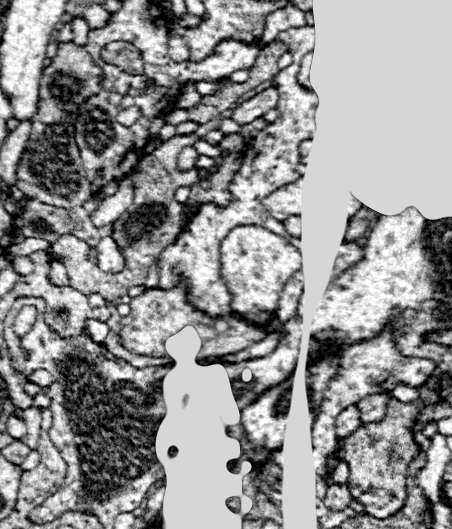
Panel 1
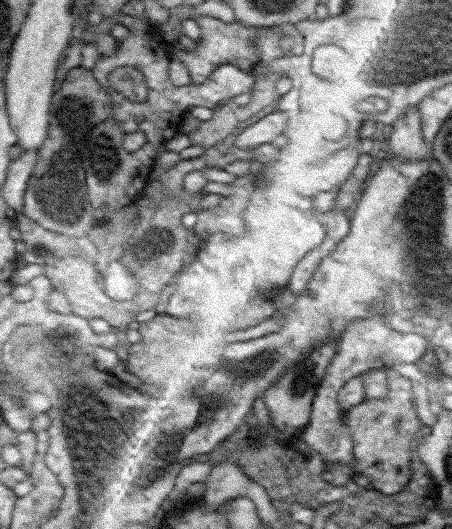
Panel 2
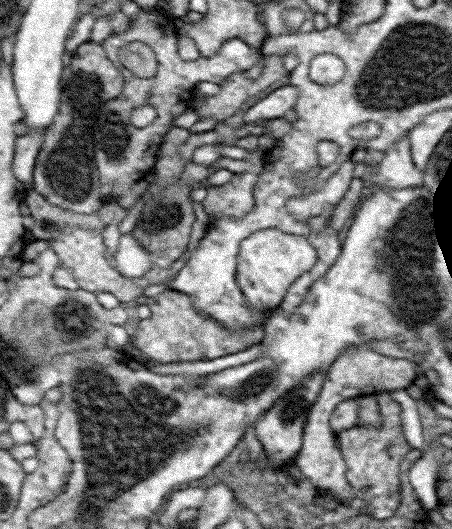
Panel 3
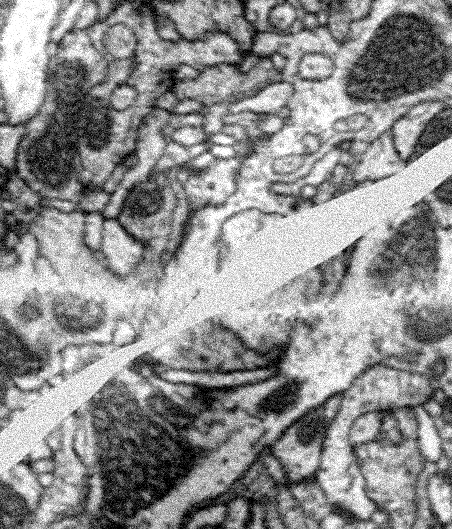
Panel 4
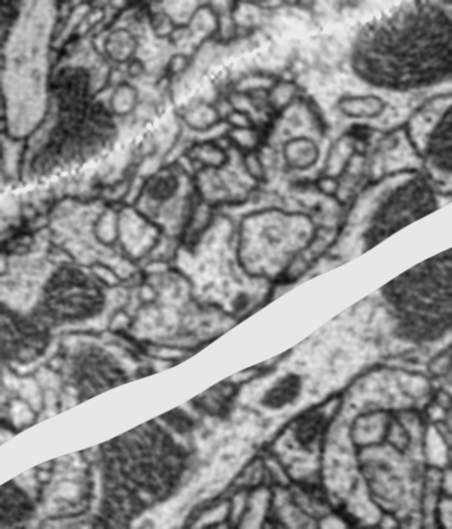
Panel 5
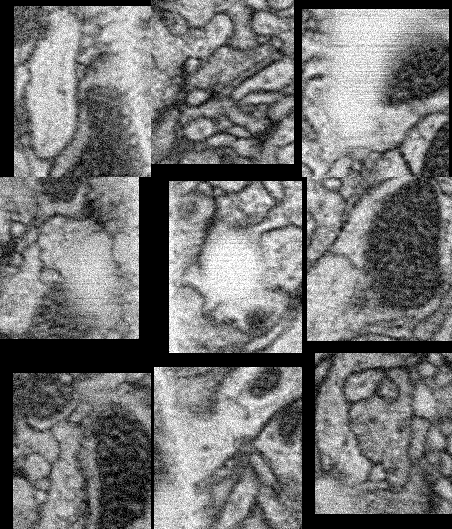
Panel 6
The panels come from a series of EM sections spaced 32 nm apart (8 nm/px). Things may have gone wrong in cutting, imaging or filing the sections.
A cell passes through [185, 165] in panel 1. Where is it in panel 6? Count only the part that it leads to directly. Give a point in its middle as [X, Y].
[201, 129]

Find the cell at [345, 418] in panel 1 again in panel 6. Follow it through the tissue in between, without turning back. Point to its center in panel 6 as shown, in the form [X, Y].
[360, 387]

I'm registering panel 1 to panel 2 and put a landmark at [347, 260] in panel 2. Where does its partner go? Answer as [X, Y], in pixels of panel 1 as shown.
[355, 287]

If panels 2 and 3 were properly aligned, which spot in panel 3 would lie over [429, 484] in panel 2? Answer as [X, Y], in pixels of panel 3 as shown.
[420, 509]

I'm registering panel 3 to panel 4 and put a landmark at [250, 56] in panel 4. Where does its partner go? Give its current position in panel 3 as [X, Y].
[260, 58]

